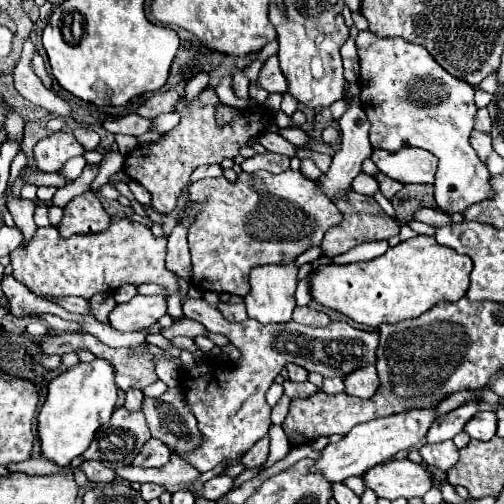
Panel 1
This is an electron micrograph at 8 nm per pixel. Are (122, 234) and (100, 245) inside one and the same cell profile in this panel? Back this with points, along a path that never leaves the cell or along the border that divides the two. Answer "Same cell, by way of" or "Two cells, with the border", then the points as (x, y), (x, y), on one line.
Same cell, by way of (110, 236)

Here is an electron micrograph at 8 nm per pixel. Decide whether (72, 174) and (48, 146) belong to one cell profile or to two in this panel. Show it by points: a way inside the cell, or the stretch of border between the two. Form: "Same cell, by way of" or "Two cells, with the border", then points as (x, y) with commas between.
Two cells, with the border (59, 172), (69, 159), (76, 156), (83, 156)

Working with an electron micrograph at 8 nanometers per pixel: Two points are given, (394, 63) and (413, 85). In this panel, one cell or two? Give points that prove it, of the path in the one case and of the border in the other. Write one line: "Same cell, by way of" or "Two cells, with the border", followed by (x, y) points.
Same cell, by way of (407, 71)

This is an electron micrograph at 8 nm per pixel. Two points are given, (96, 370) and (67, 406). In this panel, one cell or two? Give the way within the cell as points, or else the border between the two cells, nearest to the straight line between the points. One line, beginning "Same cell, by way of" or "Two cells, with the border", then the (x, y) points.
Same cell, by way of (83, 393)

